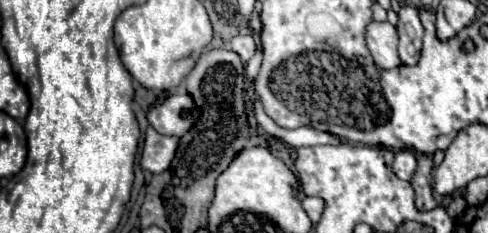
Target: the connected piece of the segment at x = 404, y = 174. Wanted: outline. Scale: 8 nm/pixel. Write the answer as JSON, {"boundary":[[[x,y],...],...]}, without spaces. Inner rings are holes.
{"boundary":[[[398,151],[396,159],[394,159],[394,165],[392,165],[394,175],[398,179],[410,181],[414,169],[416,169],[416,157],[414,157],[414,153],[412,151]]]}

